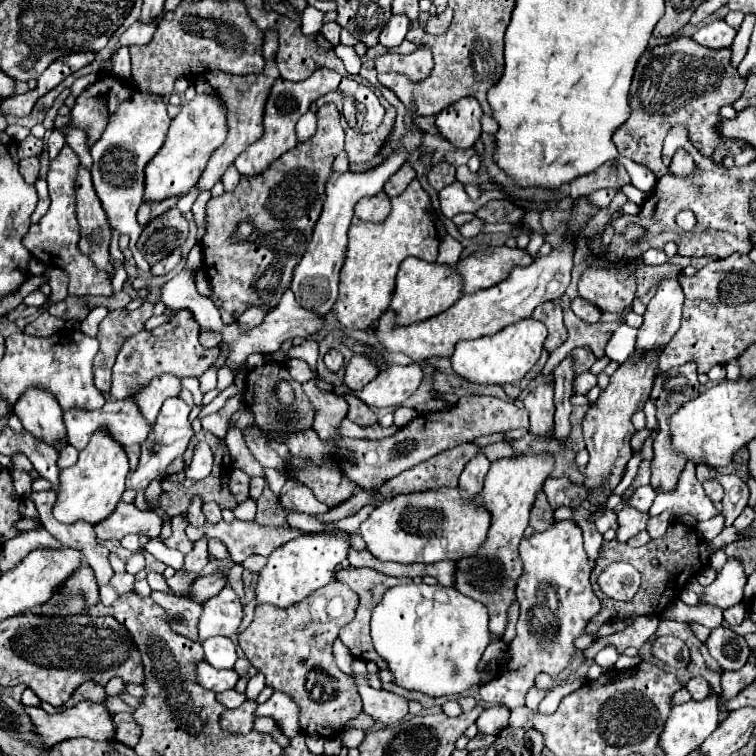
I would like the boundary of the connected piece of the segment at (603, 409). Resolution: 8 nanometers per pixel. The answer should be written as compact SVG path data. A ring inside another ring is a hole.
M650 351L650 353L640 353L640 357L630 355L626 363L618 367L618 371L610 377L610 385L602 391L600 399L594 403L594 407L588 409L582 429L584 429L584 439L586 439L586 449L590 453L590 461L584 471L584 485L604 485L606 491L600 497L592 497L590 503L606 503L608 493L620 483L626 463L632 457L632 447L630 447L630 437L634 435L634 425L632 425L632 415L640 409L644 409L644 403L650 397L656 369L658 369L658 357L660 351Z

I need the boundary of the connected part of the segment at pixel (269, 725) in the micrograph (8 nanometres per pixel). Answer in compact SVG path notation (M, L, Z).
M257 717L254 721L253 730L270 734L282 748L287 747L290 743L290 739L281 732L271 717Z

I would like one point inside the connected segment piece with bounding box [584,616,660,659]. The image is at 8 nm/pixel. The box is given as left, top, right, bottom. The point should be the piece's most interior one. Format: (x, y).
(635, 635)

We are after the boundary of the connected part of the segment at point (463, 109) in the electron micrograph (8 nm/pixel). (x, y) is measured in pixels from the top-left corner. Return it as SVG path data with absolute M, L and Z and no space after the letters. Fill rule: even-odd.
M464 97L436 115L440 133L460 149L468 149L480 137L482 109L474 97Z

